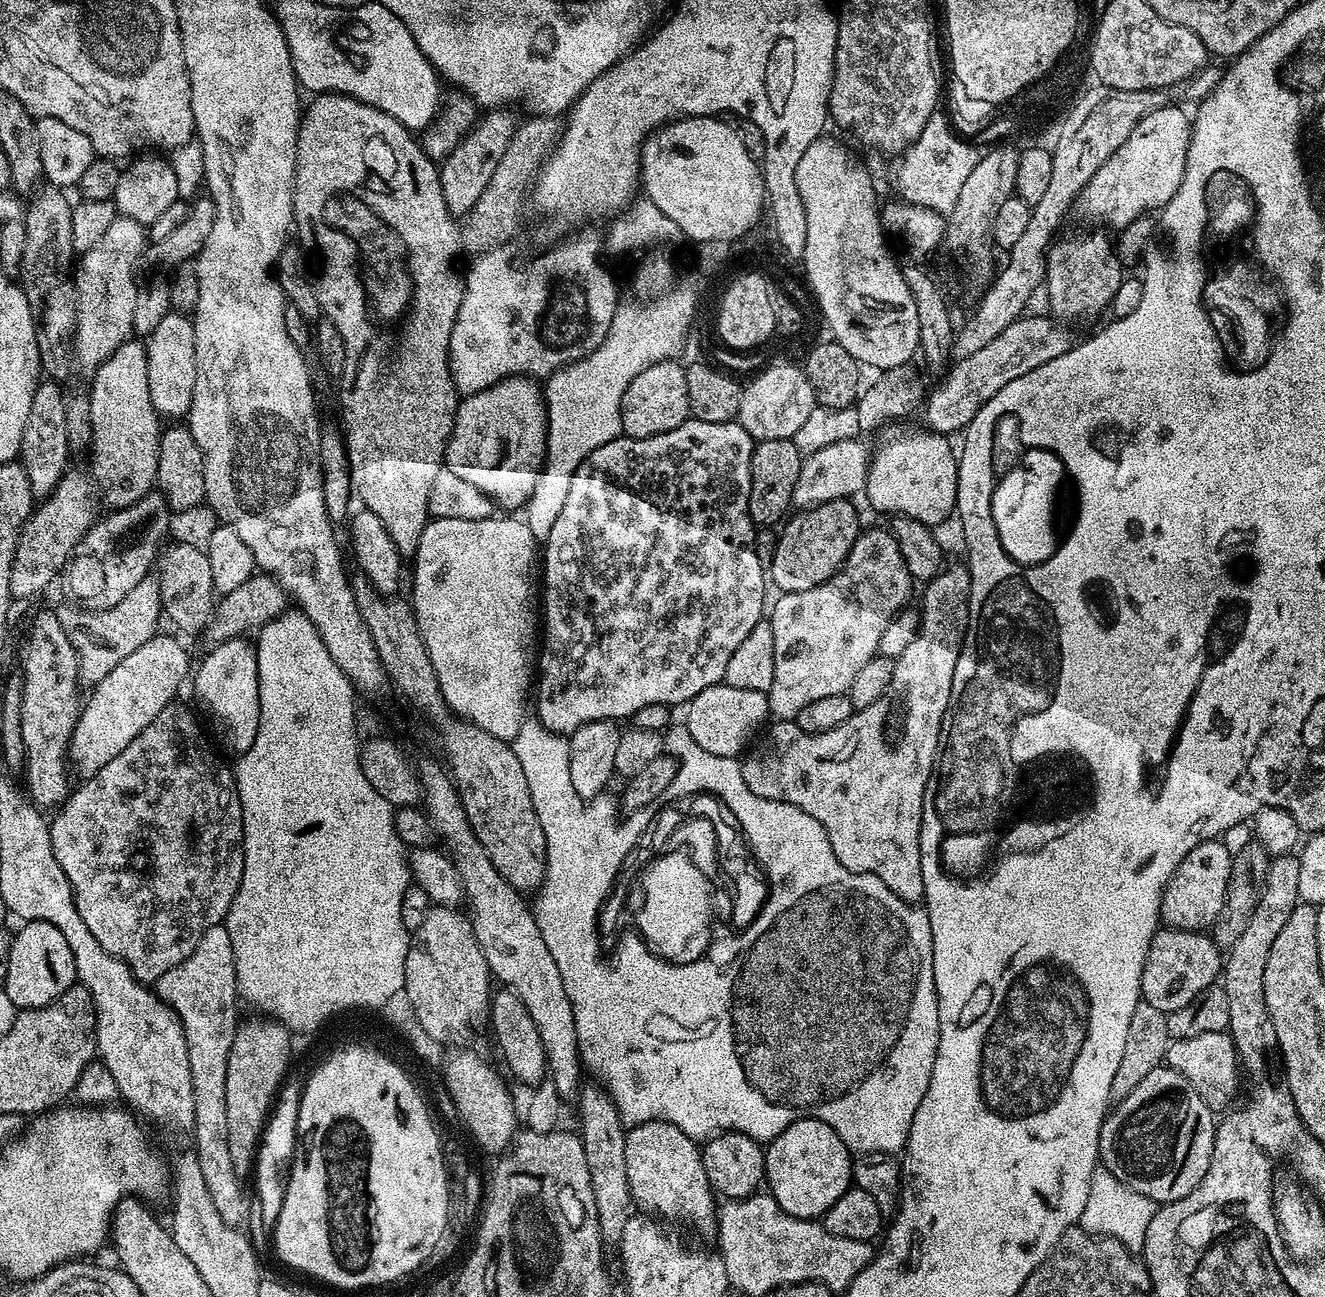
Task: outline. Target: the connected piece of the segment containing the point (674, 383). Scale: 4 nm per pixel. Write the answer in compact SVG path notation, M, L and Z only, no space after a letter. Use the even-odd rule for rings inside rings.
M679 359L663 360L638 374L624 391L620 407L620 426L623 435L641 440L647 436L657 436L677 428L689 419L688 395L686 394L685 365Z

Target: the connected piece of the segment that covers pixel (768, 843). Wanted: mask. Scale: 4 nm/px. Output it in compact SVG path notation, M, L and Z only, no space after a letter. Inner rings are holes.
M535 718L525 719L524 725L518 730L518 734L512 741L512 749L514 754L518 754L518 762L522 762L522 774L526 774L526 782L530 786L530 798L532 799L532 805L536 811L536 817L538 822L542 822L542 832L546 834L546 870L544 871L544 880L540 883L538 891L535 893L536 904L534 900L534 915L538 922L538 930L542 934L542 938L546 942L546 947L550 949L550 954L554 954L554 962L558 962L558 974L562 974L562 986L566 986L566 994L570 998L572 1003L572 1009L574 1010L574 1018L576 1019L576 1029L578 1030L578 1046L580 1047L580 1059L583 1067L588 1068L592 1072L597 1072L600 1075L599 1083L603 1085L609 1096L616 1103L616 1108L620 1112L620 1119L624 1121L625 1125L635 1126L637 1124L645 1124L651 1120L661 1120L662 1122L670 1122L674 1126L678 1126L678 1130L682 1130L691 1136L693 1140L697 1142L707 1141L709 1138L721 1133L721 1132L741 1132L746 1134L750 1138L759 1140L761 1142L771 1142L778 1134L782 1134L782 1130L786 1130L786 1126L790 1126L794 1122L799 1120L821 1120L826 1122L826 1126L830 1126L834 1130L834 1134L838 1134L838 1138L842 1138L842 1142L848 1147L848 1151L853 1154L863 1154L865 1152L878 1152L881 1154L900 1154L904 1151L904 1143L908 1140L910 1134L910 1126L914 1122L914 1114L918 1110L918 1102L922 1102L922 1094L926 1094L926 1086L930 1086L930 1078L932 1077L932 1071L934 1070L934 1058L936 1057L936 1051L938 1050L938 1038L940 1037L940 1023L938 1022L938 998L936 997L936 987L934 986L934 950L932 949L932 935L930 934L930 922L928 921L928 913L923 907L914 904L905 904L904 901L898 898L898 894L894 894L894 890L890 890L890 886L886 886L886 882L882 882L882 878L877 876L871 876L868 872L848 872L846 866L842 866L842 862L838 862L838 858L834 854L834 850L830 846L830 838L826 834L826 830L818 822L818 818L810 818L810 814L806 814L806 810L798 810L798 806L790 806L786 802L778 802L777 800L767 800L761 796L756 796L754 790L750 790L746 786L746 778L742 774L740 769L741 761L736 758L719 757L718 754L707 753L706 750L702 750L698 743L694 742L694 738L690 736L690 732L685 726L672 726L667 729L664 736L664 747L667 755L675 756L678 761L678 767L676 769L676 777L670 782L670 786L666 786L666 790L662 794L658 794L658 798L654 798L654 802L650 802L644 808L637 808L635 812L631 813L627 818L619 824L616 821L616 808L618 812L618 800L609 794L601 794L589 801L585 801L582 797L575 793L573 783L570 782L570 762L568 761L568 746L569 741L565 739L559 732L551 732L546 726L542 726L539 720ZM666 800L670 804L678 802L680 808L684 812L674 812L674 820L672 824L668 824L676 834L684 834L682 838L678 838L674 842L674 846L670 848L658 848L658 862L664 860L666 856L670 856L678 846L682 844L692 844L696 848L696 868L698 868L698 874L704 882L704 888L706 888L706 904L708 904L708 934L706 934L706 942L704 942L704 948L690 960L676 960L676 958L670 958L670 956L664 956L660 954L648 940L648 934L644 932L644 928L634 928L636 932L632 932L632 936L636 936L636 940L640 944L622 944L618 956L614 958L614 962L610 964L602 964L598 962L595 956L595 937L593 935L593 917L596 913L596 905L600 903L600 898L604 896L605 888L608 888L610 882L616 882L618 876L622 874L628 858L640 848L640 844L644 842L646 834L650 832L650 828L656 824L656 820L662 816L662 812L666 810ZM738 816L742 820L742 824L745 824L745 828L748 831L748 836L751 836L753 848L756 848L757 856L760 856L761 860L765 860L765 867L769 870L769 875L772 876L773 884L773 900L770 900L772 904L766 908L764 914L760 914L762 918L756 920L756 916L746 916L744 914L744 922L738 922L738 898L744 890L744 880L742 876L738 874Z

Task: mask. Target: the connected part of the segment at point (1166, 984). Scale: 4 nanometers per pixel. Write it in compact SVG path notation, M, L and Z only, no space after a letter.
M1161 927L1148 947L1142 966L1140 994L1158 1011L1165 1014L1182 1010L1202 990L1213 987L1222 972L1222 952L1211 935L1203 931L1183 932L1180 928Z

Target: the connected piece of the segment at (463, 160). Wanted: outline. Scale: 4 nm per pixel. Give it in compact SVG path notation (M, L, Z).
M501 106L485 111L473 124L471 130L460 139L458 146L445 156L440 169L440 185L442 186L442 198L446 202L453 217L460 218L469 212L478 198L482 195L487 182L493 177L506 146L510 143L518 125L518 117L507 107Z

